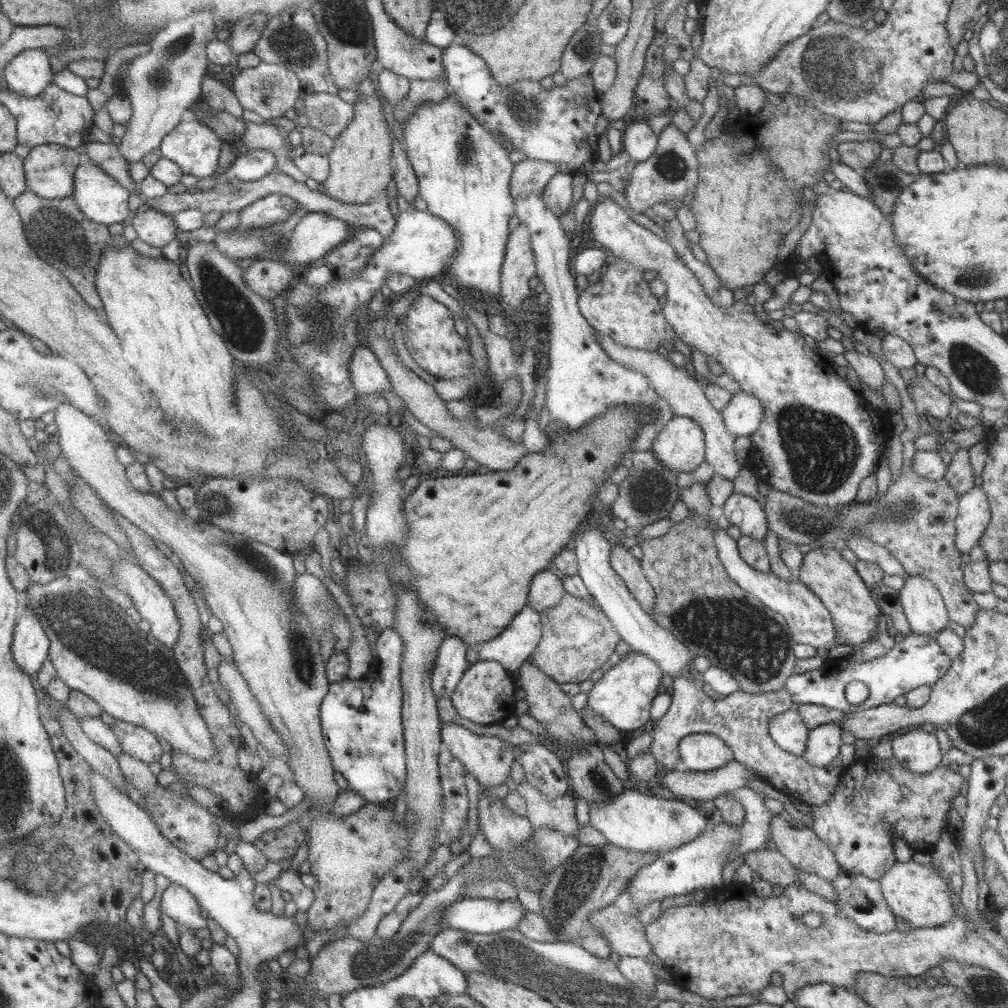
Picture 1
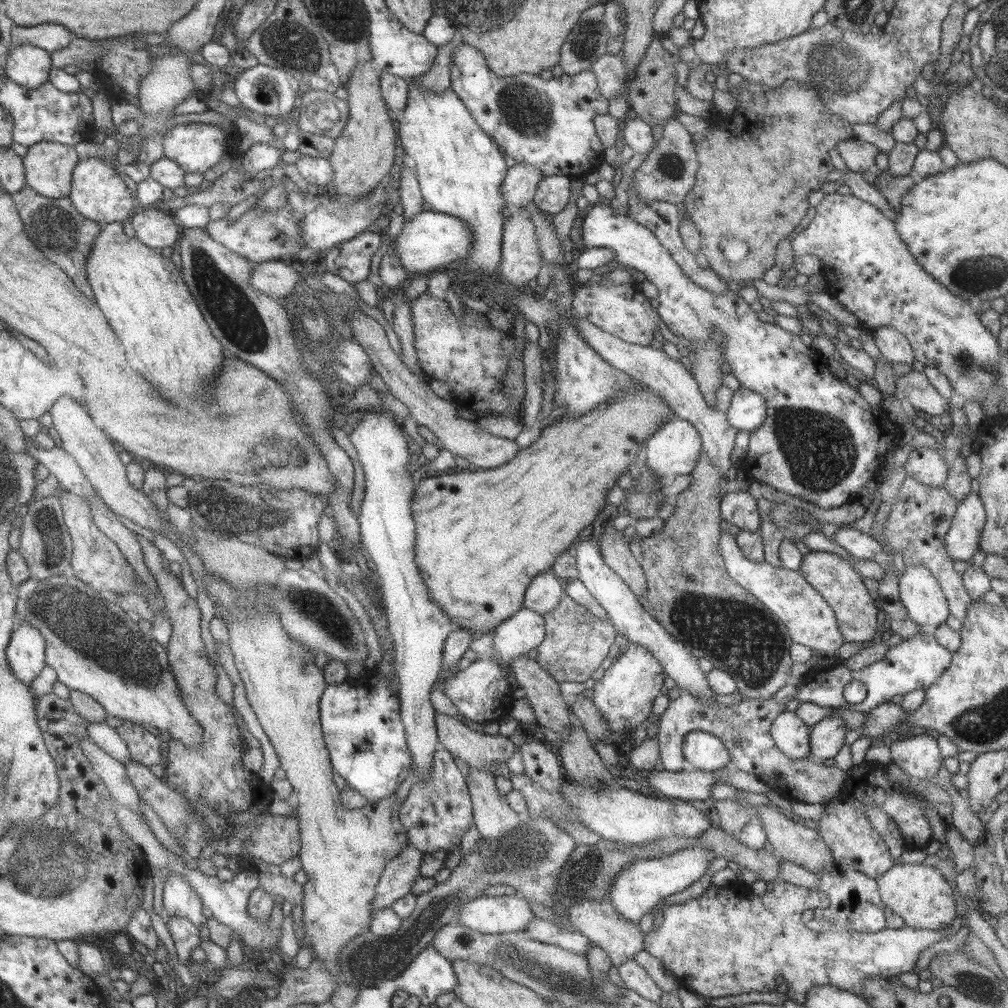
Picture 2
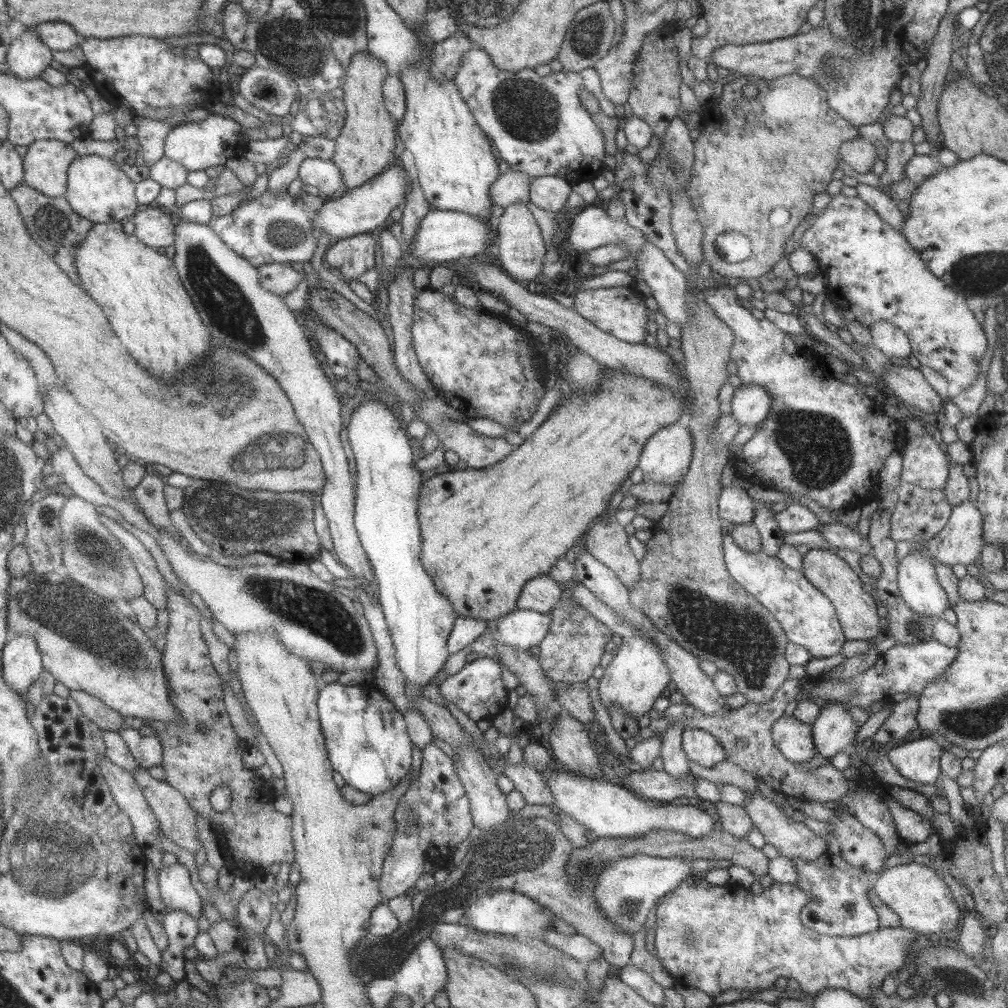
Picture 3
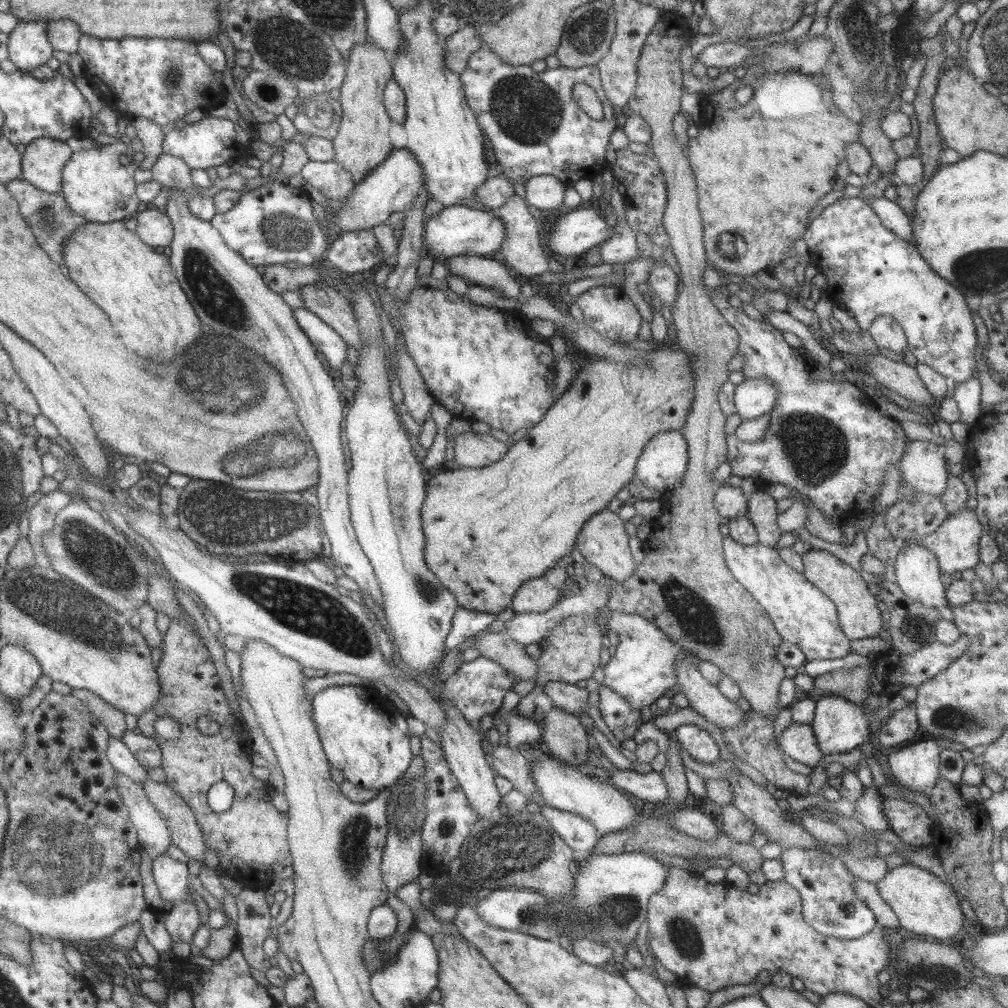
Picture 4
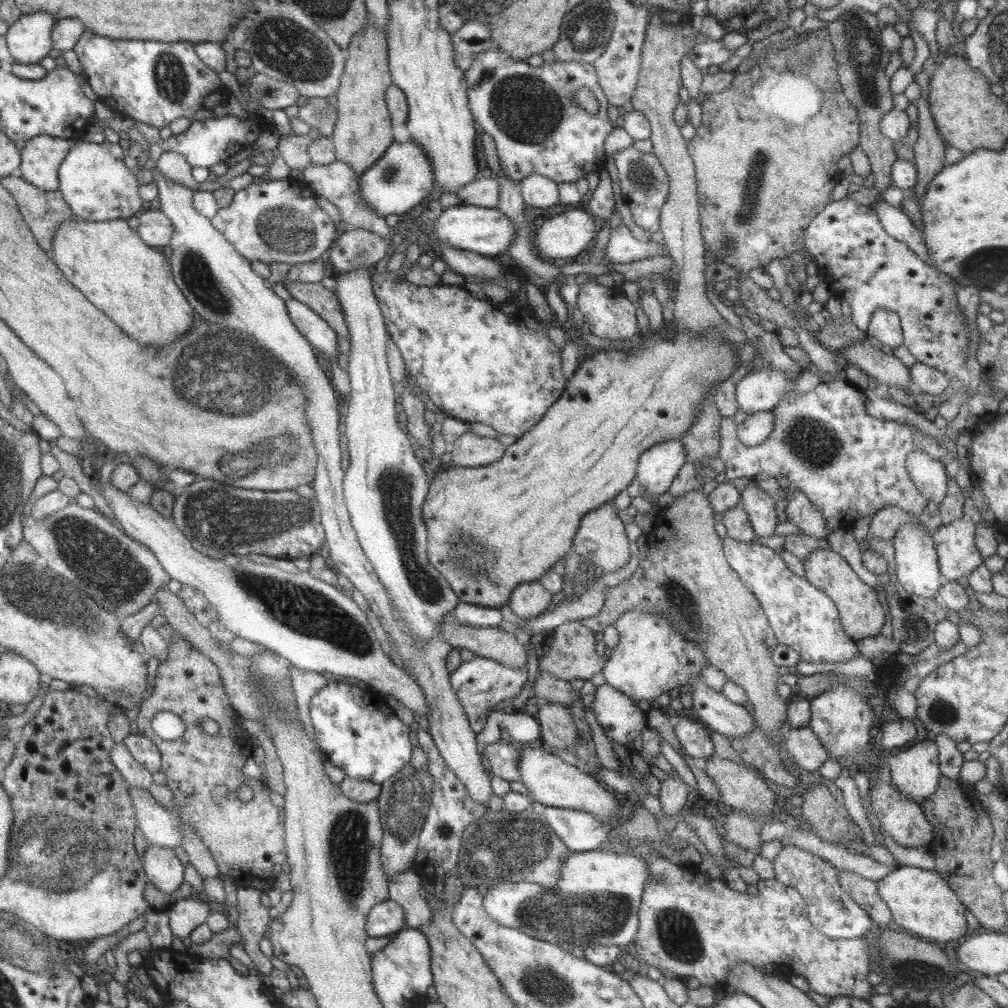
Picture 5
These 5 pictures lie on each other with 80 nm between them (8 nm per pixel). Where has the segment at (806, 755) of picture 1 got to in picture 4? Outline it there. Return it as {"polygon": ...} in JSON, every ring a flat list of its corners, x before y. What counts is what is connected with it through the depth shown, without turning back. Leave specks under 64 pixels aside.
{"polygon":[[835,694,815,697,815,701,813,720,810,726,822,755,849,753,869,740,869,736,867,736,869,716,860,704]]}

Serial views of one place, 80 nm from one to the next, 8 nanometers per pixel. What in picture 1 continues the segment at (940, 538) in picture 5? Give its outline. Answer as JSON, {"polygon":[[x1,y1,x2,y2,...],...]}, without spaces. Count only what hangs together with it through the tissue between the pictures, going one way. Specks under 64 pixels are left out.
{"polygon":[[981,487,970,488,958,497,954,546,960,554,968,554,978,544,985,528,989,526,989,519,987,495]]}

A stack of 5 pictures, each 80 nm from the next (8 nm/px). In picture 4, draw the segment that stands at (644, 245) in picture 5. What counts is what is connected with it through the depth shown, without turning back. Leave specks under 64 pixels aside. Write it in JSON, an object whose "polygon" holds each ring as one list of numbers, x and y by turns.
{"polygon":[[616,183,612,184,610,192,610,205,615,212,616,224,614,225,613,236,605,240,599,246,598,255,607,264,629,263,637,257,637,244,635,242,636,231,631,230,624,215,624,199,616,189]]}

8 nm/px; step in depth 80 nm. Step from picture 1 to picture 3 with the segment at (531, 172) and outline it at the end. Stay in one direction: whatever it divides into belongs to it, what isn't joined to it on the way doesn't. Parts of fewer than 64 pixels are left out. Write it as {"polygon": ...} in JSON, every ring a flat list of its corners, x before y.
{"polygon":[[511,170,497,175,490,184,488,196,495,206,506,207,513,203,526,203,528,200,528,186,531,178,527,178,522,172]]}

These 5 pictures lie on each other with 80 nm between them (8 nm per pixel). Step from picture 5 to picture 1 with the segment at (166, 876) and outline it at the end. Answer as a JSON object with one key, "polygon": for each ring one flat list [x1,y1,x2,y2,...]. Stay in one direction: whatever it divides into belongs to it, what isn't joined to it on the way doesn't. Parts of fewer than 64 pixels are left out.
{"polygon":[[169,883,160,897,160,908,174,922,193,930,206,927,206,916,197,899,179,883]]}

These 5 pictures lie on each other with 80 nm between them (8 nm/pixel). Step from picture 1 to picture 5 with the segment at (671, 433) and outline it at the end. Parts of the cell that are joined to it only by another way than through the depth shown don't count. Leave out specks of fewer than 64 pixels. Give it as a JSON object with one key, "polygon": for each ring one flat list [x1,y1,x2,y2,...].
{"polygon":[[679,438,663,440,659,444,654,444,645,449,638,458,635,475,645,492,644,497,654,500,659,494,663,494,669,488,677,470,682,467,685,461,686,451]]}

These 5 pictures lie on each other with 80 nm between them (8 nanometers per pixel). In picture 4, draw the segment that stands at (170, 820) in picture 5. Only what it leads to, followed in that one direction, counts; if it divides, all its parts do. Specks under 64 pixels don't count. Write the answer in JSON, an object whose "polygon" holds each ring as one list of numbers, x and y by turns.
{"polygon":[[115,772,115,788,136,828,138,844,151,860,161,856,171,843,167,823,151,806,139,783]]}

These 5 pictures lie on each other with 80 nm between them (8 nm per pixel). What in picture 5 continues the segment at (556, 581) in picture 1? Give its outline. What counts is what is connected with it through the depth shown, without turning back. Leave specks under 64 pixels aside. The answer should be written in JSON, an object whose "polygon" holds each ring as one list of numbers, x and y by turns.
{"polygon":[[538,581,517,584,512,587,507,605,520,619,533,618,548,606,551,594]]}

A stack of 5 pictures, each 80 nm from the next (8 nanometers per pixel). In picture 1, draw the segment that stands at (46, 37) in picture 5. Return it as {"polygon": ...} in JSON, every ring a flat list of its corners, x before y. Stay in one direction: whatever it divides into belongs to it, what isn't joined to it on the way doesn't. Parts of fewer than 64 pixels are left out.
{"polygon":[[21,49,4,66,3,80,11,91,21,96,37,96,54,74,44,49]]}

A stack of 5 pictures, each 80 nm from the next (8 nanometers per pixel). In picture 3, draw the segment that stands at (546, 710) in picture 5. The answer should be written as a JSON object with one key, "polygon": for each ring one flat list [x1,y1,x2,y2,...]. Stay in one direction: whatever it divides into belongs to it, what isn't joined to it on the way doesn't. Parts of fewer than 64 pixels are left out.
{"polygon":[[562,712,555,717,551,732,542,740,556,765,577,776,602,779,599,753,591,746,591,739,581,722]]}

